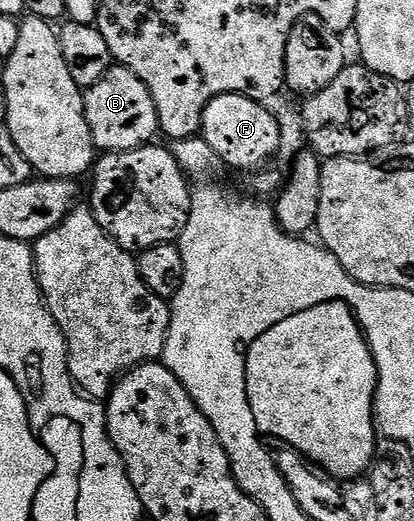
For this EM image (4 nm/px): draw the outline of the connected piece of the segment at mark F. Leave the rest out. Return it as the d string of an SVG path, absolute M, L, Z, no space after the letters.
M221 95L216 97L206 106L202 114L202 130L200 137L206 144L214 150L216 157L223 164L235 167L238 171L257 172L265 168L266 163L282 147L282 127L278 124L278 119L269 111L265 102L257 99L249 99L246 95Z

